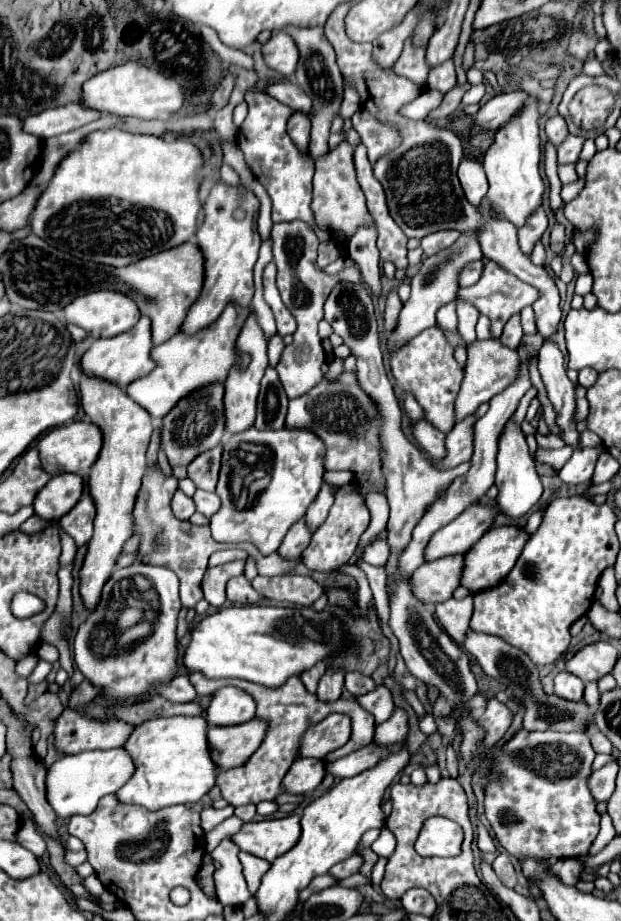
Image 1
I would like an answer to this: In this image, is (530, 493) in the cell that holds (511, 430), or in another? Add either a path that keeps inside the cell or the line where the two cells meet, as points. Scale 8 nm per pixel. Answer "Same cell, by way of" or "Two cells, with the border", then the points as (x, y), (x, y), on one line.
Same cell, by way of (519, 462)

